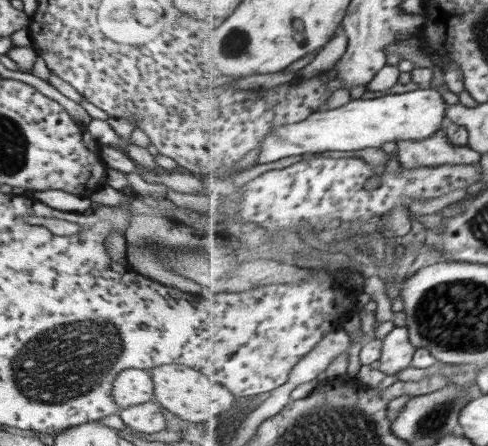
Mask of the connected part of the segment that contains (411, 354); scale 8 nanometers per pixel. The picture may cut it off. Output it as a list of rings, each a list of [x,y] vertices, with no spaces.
[[[396,327],[384,339],[380,369],[387,375],[397,376],[412,366],[418,346],[413,344],[409,327]]]

